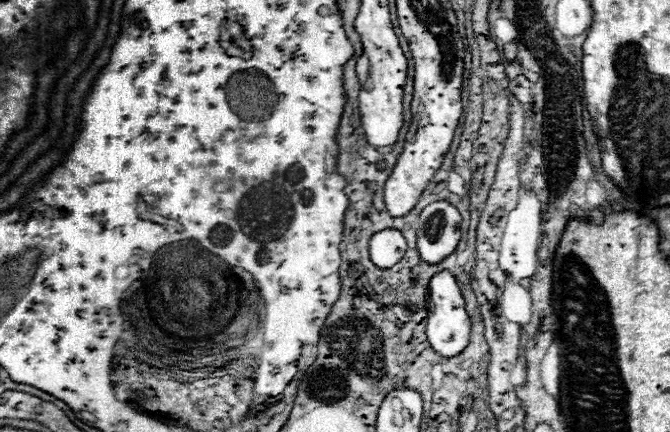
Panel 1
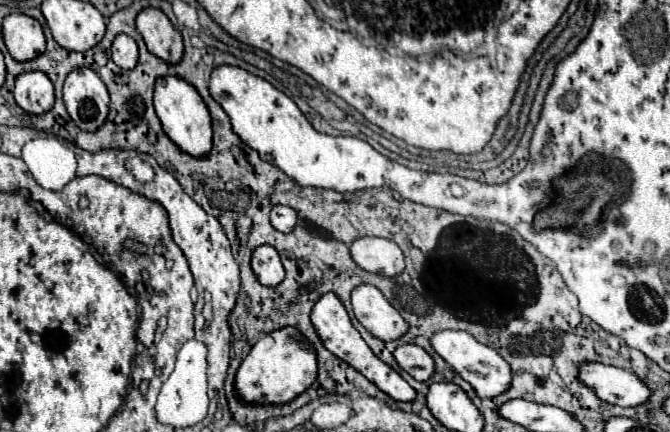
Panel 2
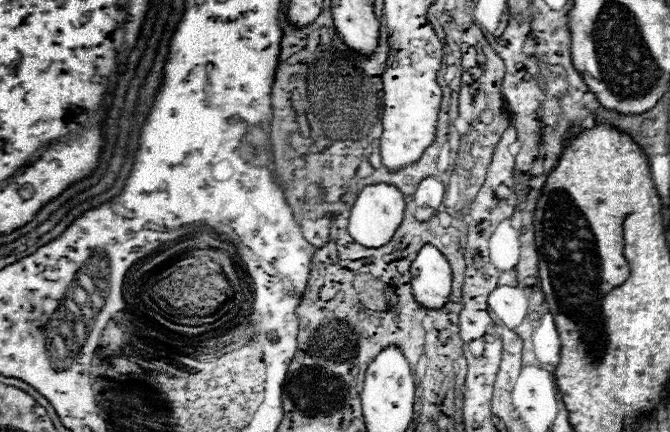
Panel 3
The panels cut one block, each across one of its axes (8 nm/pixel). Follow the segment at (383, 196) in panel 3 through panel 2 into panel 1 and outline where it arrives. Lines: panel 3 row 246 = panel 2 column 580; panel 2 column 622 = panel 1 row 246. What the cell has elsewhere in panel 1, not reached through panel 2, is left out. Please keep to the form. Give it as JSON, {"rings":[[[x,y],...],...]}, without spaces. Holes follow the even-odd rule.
{"rings":[[[382,230],[370,238],[370,260],[378,268],[392,268],[406,254],[406,240],[398,230]]]}

